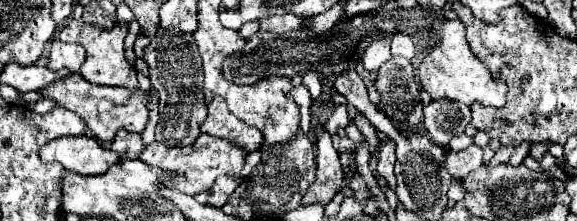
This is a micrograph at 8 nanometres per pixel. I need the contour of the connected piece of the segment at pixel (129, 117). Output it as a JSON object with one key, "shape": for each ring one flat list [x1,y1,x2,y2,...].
{"shape":[[69,74,67,78,61,78,53,84,49,84,43,90,45,98,53,98,59,106,75,112,77,116,81,116,87,124,87,128,91,130,91,134,103,142,113,140,117,130,129,130,129,132,137,132,143,134,145,126,147,126,147,118,149,118,149,100,151,94,149,90,125,90,125,88,117,88,117,86,95,86,91,82,87,82,81,74]]}

